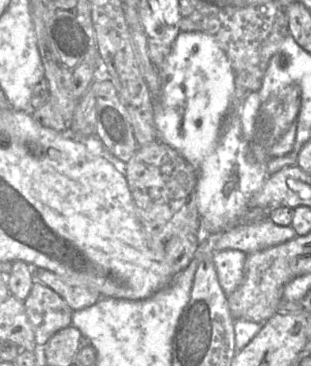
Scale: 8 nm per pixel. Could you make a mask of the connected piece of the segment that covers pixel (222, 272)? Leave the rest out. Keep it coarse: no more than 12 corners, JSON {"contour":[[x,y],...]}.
{"contour":[[247,254],[213,255],[219,284],[228,296],[240,285]]}

